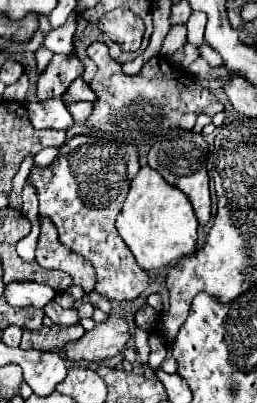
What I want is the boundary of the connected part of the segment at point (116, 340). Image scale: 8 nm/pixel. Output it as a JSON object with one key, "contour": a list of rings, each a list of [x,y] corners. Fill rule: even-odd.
{"contour":[[[108,317],[108,321],[96,325],[90,333],[84,333],[78,343],[66,347],[64,357],[68,361],[108,361],[118,355],[130,339],[128,321],[124,317]]]}

